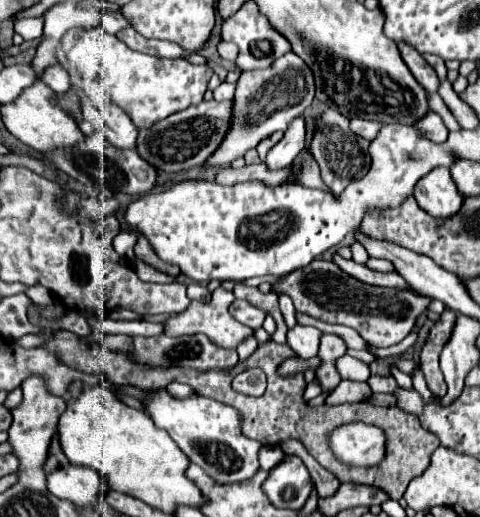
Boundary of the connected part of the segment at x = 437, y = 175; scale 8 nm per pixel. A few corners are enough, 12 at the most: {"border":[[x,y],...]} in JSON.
{"border":[[445,167],[415,185],[415,199],[437,219],[455,215],[463,197]]}

